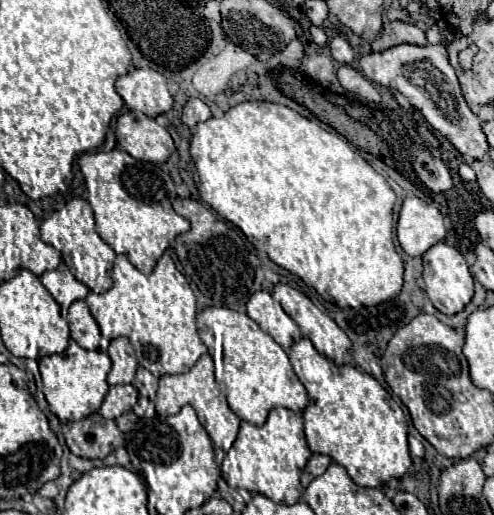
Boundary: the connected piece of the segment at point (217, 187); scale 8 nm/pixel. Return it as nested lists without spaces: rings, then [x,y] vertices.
[[[243,102],[233,106],[231,110],[227,110],[221,118],[209,118],[205,122],[199,122],[195,126],[195,132],[190,142],[190,155],[193,165],[193,179],[201,194],[201,198],[213,208],[217,210],[217,214],[229,222],[233,222],[235,226],[239,226],[243,230],[243,234],[249,238],[253,238],[253,244],[257,248],[263,248],[267,252],[267,256],[281,268],[297,274],[307,286],[315,288],[327,302],[335,302],[338,307],[355,308],[358,310],[361,306],[377,306],[381,302],[387,302],[381,296],[389,294],[391,300],[391,292],[393,296],[397,296],[403,288],[403,260],[401,256],[395,252],[393,246],[393,204],[395,204],[395,192],[391,190],[391,186],[387,184],[387,180],[377,174],[351,146],[349,142],[337,134],[335,130],[327,130],[323,128],[319,122],[309,120],[305,116],[301,116],[299,112],[283,106],[283,104],[273,104],[273,102]]]

